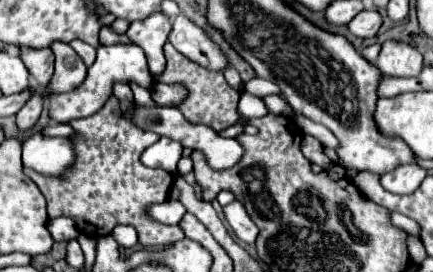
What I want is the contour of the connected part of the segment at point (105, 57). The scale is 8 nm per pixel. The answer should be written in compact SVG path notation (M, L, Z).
M100 45L98 47L98 55L94 65L88 69L88 77L86 81L68 93L62 95L50 95L50 117L56 123L70 123L72 119L80 119L80 117L88 117L94 115L96 111L100 111L104 107L104 103L108 101L108 97L112 95L112 85L114 81L134 81L142 87L150 87L152 85L152 75L148 71L148 63L146 63L146 55L138 45Z

